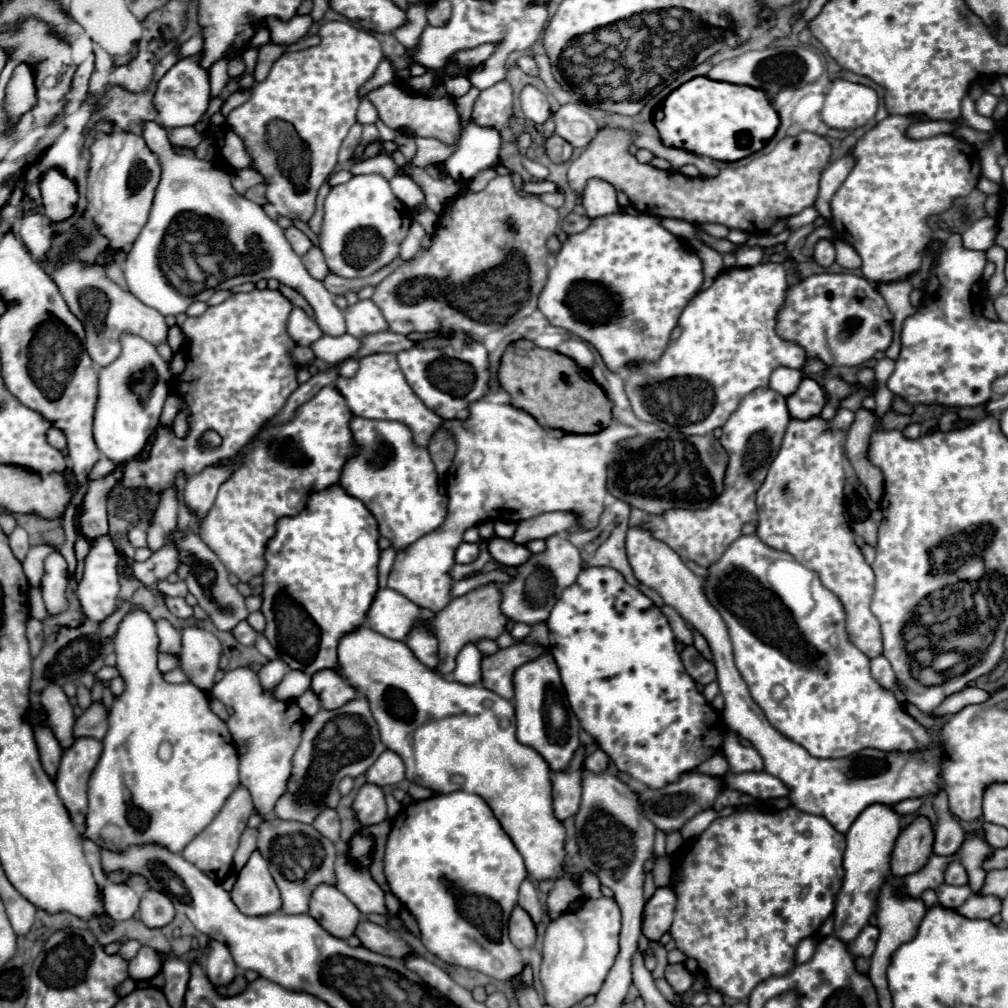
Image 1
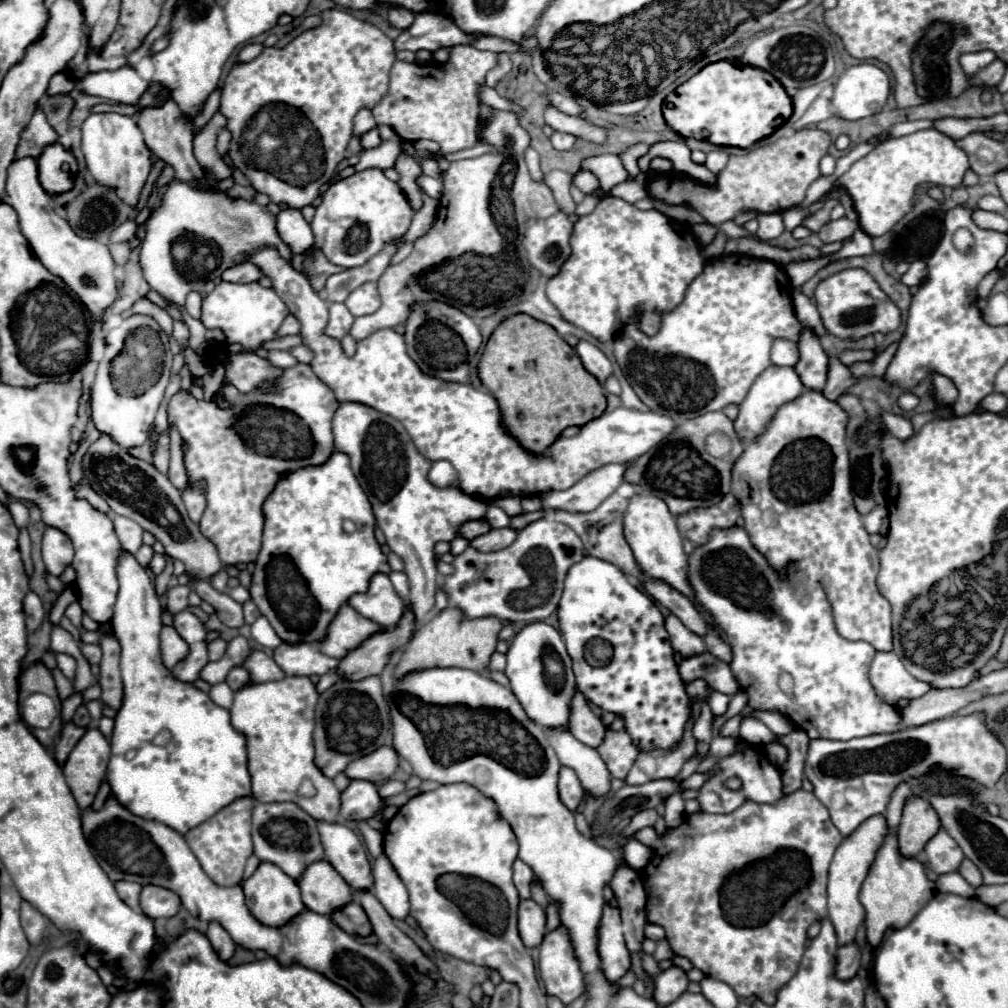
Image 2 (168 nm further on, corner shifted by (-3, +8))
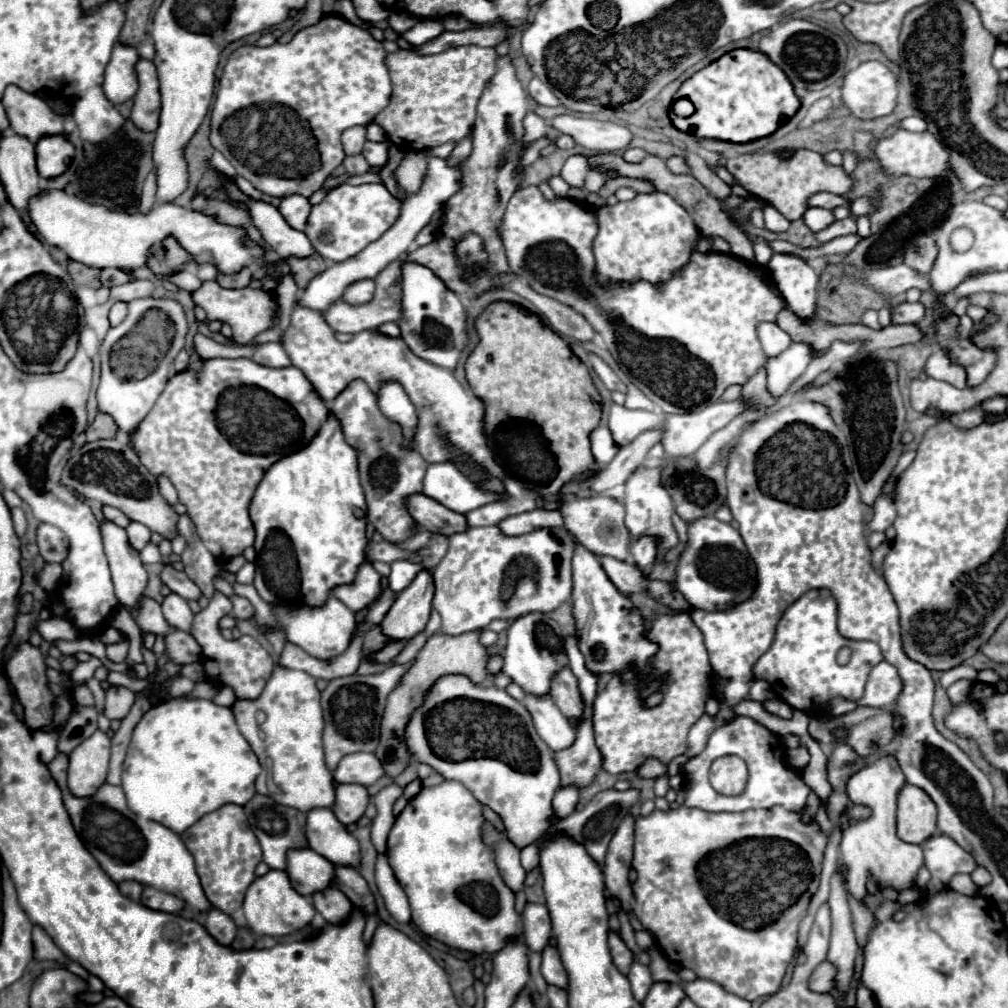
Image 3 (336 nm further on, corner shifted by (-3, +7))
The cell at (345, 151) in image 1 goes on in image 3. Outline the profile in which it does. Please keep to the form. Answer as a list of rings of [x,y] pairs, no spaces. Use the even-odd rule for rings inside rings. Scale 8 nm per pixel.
[[[353,155],[353,157],[347,157],[345,161],[343,161],[343,167],[345,167],[345,171],[349,173],[349,175],[363,175],[363,173],[367,173],[371,167],[369,167],[369,163],[365,161],[365,157],[363,155]]]

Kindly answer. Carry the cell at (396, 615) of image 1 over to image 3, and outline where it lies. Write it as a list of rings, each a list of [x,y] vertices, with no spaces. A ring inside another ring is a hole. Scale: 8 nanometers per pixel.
[[[367,561],[357,569],[353,583],[337,585],[335,589],[331,589],[331,595],[343,601],[355,613],[369,607],[379,597],[379,593],[381,593],[381,575]]]

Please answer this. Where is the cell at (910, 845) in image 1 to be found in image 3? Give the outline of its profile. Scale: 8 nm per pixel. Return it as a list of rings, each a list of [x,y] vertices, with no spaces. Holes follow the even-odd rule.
[[[903,785],[897,797],[897,835],[907,843],[923,843],[937,833],[937,807],[923,789]]]

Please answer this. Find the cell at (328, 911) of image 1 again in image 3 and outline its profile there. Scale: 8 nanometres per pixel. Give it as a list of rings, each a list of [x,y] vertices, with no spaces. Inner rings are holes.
[[[291,849],[291,853],[287,853],[285,873],[291,879],[293,889],[305,897],[327,889],[335,881],[333,863],[313,849]]]

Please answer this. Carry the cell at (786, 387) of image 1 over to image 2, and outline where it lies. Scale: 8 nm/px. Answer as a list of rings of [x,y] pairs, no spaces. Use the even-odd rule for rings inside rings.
[[[775,340],[771,348],[771,362],[779,366],[789,366],[793,368],[799,362],[799,348],[795,342],[789,340]]]

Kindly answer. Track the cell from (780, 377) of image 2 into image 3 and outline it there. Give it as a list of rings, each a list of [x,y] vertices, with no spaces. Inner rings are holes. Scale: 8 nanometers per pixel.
[[[791,341],[791,345],[767,361],[767,389],[773,397],[785,393],[785,389],[803,375],[809,361],[813,359],[813,349],[805,341]]]

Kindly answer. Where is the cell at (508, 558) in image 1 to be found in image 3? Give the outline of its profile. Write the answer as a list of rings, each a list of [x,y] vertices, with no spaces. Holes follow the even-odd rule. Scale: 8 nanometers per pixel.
[[[423,493],[409,495],[405,499],[405,505],[407,505],[411,517],[419,523],[419,527],[425,527],[431,533],[443,533],[449,537],[453,533],[461,533],[467,529],[465,515],[439,505],[439,501],[431,499]]]

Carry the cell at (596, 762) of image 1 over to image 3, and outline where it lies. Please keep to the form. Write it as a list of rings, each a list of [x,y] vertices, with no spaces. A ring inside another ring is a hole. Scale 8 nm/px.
[[[563,667],[559,673],[555,673],[555,677],[551,679],[549,695],[565,717],[581,717],[583,701],[577,689],[577,677],[571,673],[569,667]]]

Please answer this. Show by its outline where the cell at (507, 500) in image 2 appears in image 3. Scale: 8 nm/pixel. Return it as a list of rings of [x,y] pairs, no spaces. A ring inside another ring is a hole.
[[[431,463],[423,479],[423,493],[455,513],[469,513],[481,505],[505,499],[507,495],[485,493],[475,487],[453,463]]]

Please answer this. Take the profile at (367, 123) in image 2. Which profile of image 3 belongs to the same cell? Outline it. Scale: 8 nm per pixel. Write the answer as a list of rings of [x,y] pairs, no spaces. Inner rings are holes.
[[[351,127],[347,131],[343,131],[341,135],[341,143],[343,143],[343,151],[347,157],[351,155],[359,155],[363,151],[363,143],[367,141],[365,137],[365,127]]]

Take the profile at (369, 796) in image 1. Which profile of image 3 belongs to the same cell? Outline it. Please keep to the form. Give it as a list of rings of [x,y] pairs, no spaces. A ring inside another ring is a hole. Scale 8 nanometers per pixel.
[[[337,785],[335,803],[331,809],[343,825],[349,825],[355,823],[365,813],[367,803],[369,795],[363,785]]]

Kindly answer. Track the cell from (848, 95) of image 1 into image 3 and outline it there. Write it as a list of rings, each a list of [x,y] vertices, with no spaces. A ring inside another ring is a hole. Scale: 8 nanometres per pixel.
[[[865,61],[845,75],[843,103],[859,119],[889,115],[897,105],[897,77],[881,61]]]

